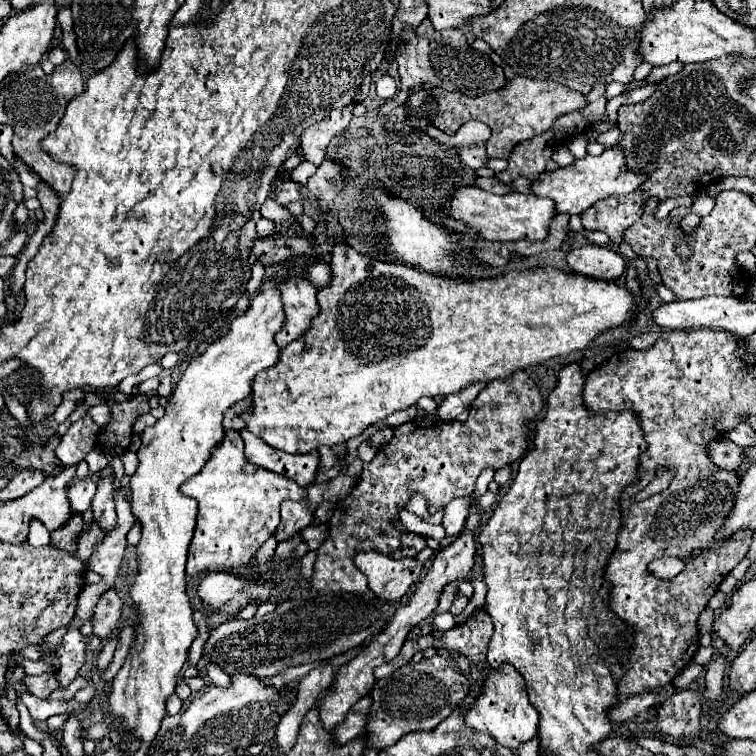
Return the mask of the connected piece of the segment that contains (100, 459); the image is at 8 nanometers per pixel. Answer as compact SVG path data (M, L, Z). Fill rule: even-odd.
M92 450L86 454L86 462L88 462L88 468L90 468L90 474L100 474L102 470L106 470L108 466L108 460L104 454L100 454L100 450Z

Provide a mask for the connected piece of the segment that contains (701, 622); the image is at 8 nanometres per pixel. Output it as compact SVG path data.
M706 608L706 610L700 614L700 618L698 618L698 628L700 628L702 634L704 634L704 632L712 632L712 624L714 624L714 610Z

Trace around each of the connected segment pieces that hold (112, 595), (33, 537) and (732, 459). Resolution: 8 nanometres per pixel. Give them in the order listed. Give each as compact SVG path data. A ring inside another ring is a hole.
M108 590L100 596L96 608L94 608L94 616L92 616L92 624L94 624L94 634L102 640L106 640L112 630L118 626L122 614L122 600L118 598L118 594L114 590Z
M32 522L30 534L28 534L28 544L30 546L48 546L50 544L50 534L40 526L40 522Z
M716 438L708 444L708 456L710 460L718 466L718 468L724 468L724 470L740 470L740 464L744 460L742 456L742 448L736 446L732 440L728 438Z

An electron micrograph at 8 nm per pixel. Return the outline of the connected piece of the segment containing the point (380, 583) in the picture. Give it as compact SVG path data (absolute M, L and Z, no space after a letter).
M360 552L354 556L354 564L368 578L368 588L382 602L400 602L422 574L422 564L414 558L392 560L380 552Z

